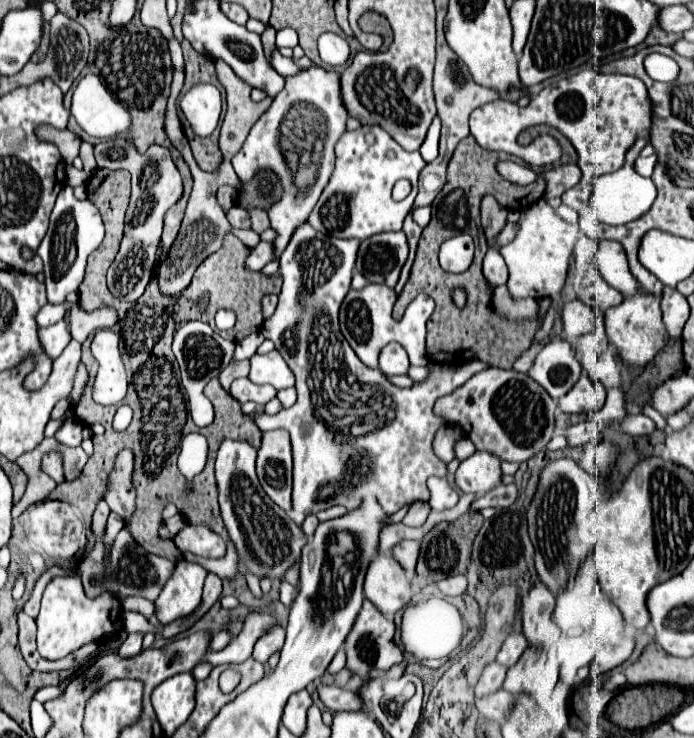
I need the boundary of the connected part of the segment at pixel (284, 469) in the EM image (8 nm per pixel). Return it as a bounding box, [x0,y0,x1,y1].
[257,432,291,510]

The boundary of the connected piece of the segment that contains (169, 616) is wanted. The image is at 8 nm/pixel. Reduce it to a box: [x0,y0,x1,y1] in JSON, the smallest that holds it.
[155,558,207,626]

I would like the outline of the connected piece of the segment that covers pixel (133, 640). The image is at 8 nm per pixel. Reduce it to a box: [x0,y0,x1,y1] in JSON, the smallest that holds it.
[117,634,143,658]

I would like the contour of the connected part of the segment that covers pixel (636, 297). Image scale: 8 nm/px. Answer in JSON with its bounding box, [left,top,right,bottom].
[605,266,669,374]

